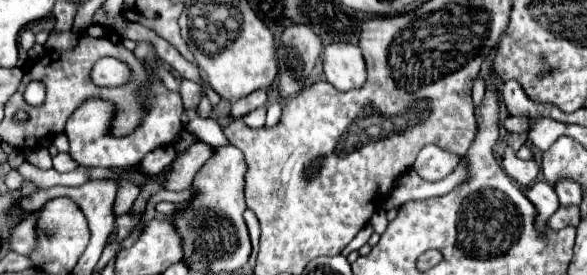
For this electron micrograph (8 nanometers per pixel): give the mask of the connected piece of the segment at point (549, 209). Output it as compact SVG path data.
M536 181L534 185L530 185L526 189L526 197L530 197L530 201L536 205L540 225L546 223L548 217L560 207L554 187L550 183L546 183L546 181Z

